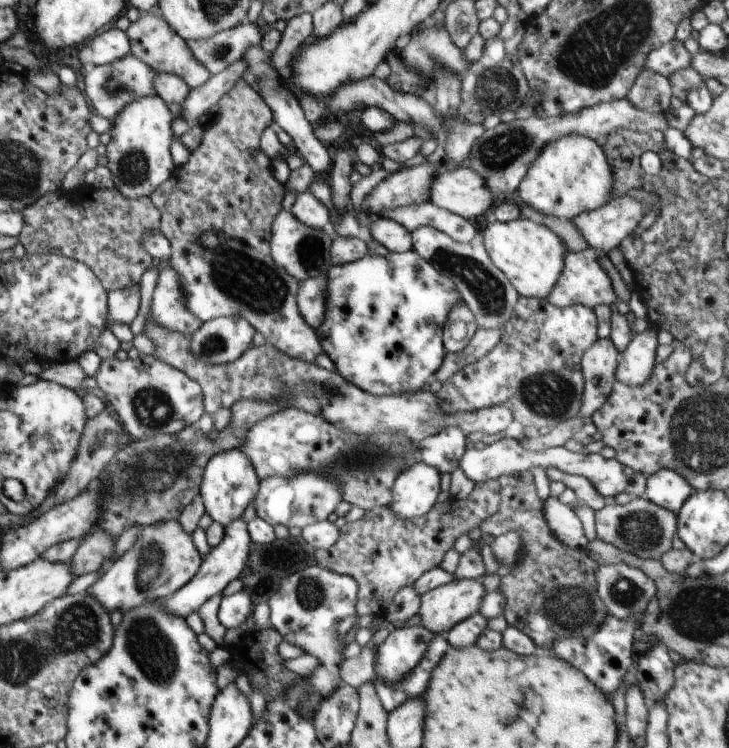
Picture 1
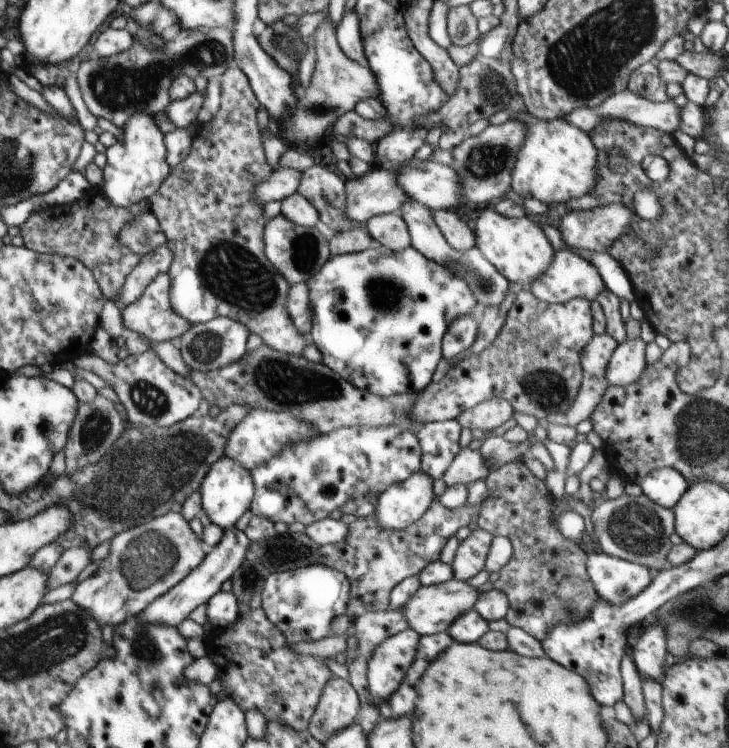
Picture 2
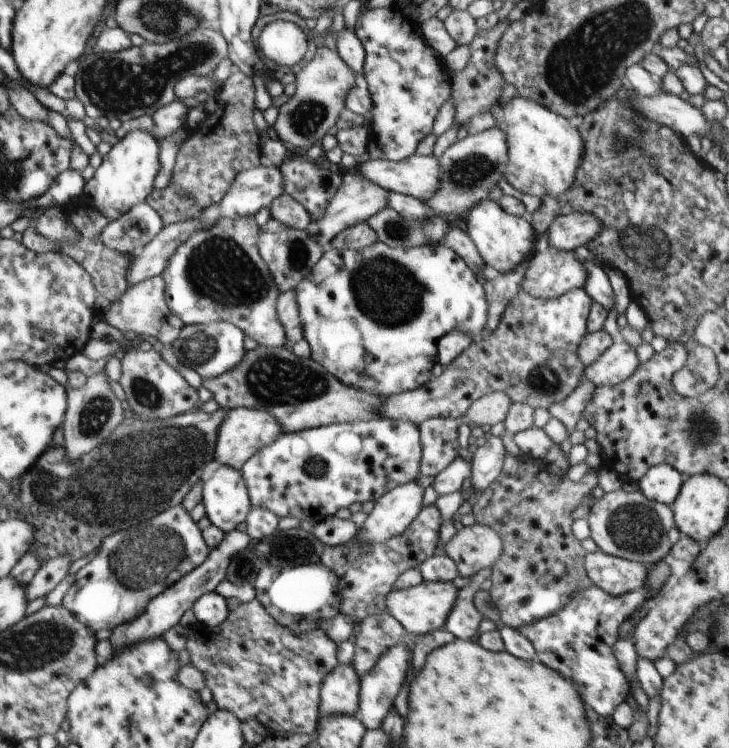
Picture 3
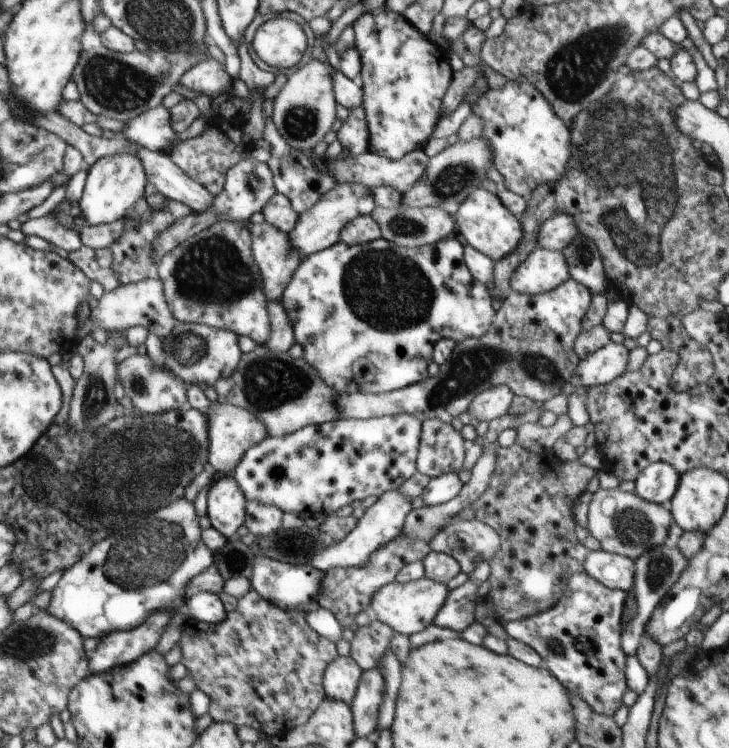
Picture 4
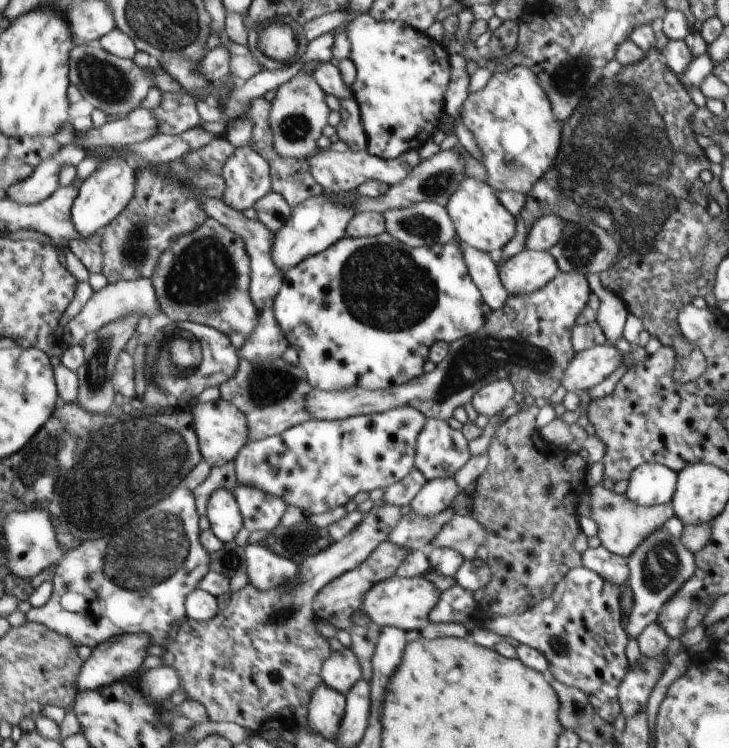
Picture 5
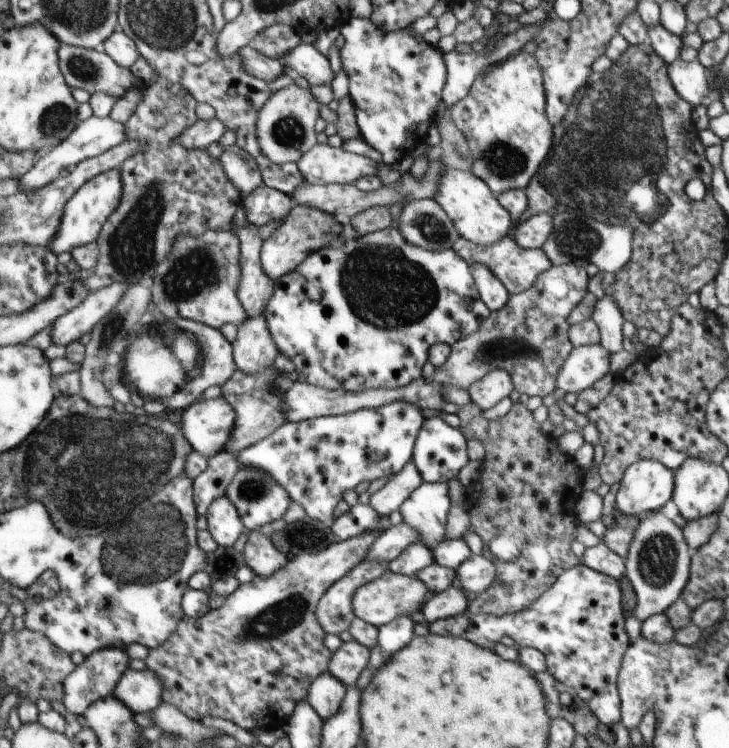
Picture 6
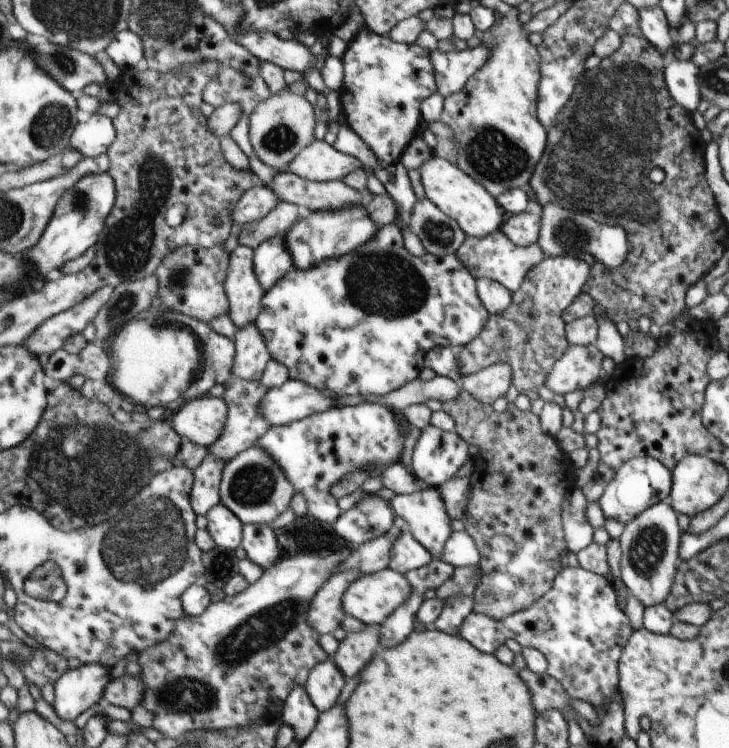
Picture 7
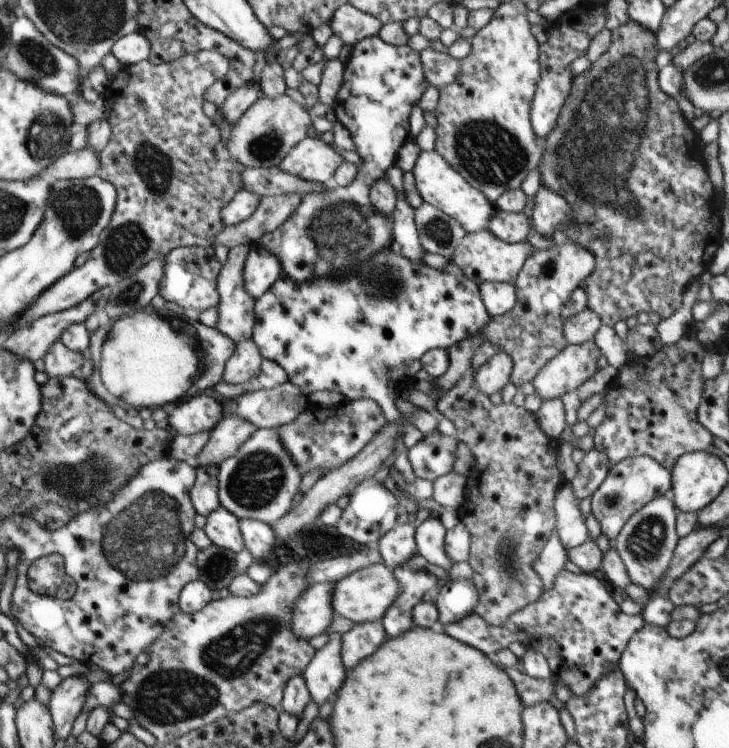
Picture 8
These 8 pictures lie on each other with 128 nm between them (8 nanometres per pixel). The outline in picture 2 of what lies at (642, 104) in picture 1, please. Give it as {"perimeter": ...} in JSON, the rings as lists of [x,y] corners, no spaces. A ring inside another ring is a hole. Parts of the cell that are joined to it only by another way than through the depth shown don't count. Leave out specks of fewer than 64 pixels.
{"perimeter":[[[655,62],[644,63],[634,70],[627,88],[634,94],[655,103],[663,103],[669,99],[666,95],[666,82],[661,77]]]}

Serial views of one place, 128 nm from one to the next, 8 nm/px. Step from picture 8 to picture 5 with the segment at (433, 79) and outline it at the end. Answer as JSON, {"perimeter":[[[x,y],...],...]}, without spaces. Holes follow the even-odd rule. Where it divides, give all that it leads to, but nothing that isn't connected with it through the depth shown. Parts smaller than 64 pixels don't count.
{"perimeter":[[[462,54],[448,57],[451,70],[451,80],[448,84],[444,98],[444,112],[454,118],[453,133],[459,139],[459,144],[465,148],[476,160],[482,160],[481,152],[478,148],[474,135],[462,122],[461,110],[468,97],[468,87],[470,84],[470,74],[466,72],[466,59]]]}

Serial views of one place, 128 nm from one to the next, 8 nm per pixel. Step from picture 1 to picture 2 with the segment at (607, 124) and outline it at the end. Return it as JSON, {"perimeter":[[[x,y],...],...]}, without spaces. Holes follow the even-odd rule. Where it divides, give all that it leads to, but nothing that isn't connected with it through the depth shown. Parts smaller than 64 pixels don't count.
{"perimeter":[[[628,88],[606,99],[597,107],[580,107],[574,109],[564,118],[566,122],[583,130],[585,133],[591,133],[601,122],[608,119],[620,119],[621,121],[626,121],[642,128],[650,127],[668,133],[669,135],[672,135],[676,129],[682,130],[681,109],[674,105],[673,99],[669,98],[663,103],[655,103],[634,94]],[[510,119],[503,124],[489,125],[473,137],[467,135],[464,140],[456,144],[453,148],[454,162],[450,166],[454,167],[461,178],[463,186],[463,200],[461,202],[475,208],[493,205],[498,200],[505,198],[506,190],[511,190],[508,189],[511,188],[511,170],[515,167],[518,153],[523,147],[526,137],[527,124],[520,119]]]}

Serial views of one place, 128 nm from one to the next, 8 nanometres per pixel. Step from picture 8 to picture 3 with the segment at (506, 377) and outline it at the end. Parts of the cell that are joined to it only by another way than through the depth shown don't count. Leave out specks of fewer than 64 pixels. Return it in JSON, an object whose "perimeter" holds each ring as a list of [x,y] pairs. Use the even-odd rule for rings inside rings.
{"perimeter":[[[492,392],[472,402],[462,421],[470,428],[482,427],[482,431],[489,430],[490,432],[490,426],[492,427],[498,422],[505,422],[512,404],[512,400],[506,392]]]}

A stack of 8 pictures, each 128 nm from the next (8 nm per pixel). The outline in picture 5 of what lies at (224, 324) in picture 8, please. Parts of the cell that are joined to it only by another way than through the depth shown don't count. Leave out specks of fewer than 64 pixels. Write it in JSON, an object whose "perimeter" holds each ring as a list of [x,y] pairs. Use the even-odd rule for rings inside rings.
{"perimeter":[[[204,198],[202,200],[202,210],[206,212],[209,219],[216,220],[222,225],[225,225],[228,230],[234,232],[237,236],[242,238],[245,244],[246,254],[250,262],[250,300],[256,306],[256,310],[262,312],[264,310],[273,309],[273,301],[282,286],[285,272],[280,268],[276,268],[276,264],[272,262],[272,244],[274,244],[274,232],[270,232],[262,222],[246,218],[242,212],[234,210],[229,205],[226,205],[221,199],[218,198]]]}

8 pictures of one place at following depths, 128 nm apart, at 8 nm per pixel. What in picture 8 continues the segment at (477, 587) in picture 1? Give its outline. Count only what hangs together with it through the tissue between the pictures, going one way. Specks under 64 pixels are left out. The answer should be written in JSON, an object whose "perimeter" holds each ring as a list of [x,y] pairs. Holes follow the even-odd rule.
{"perimeter":[[[383,563],[372,564],[334,583],[332,610],[334,610],[334,615],[340,615],[354,623],[374,622],[384,617],[386,610],[396,600],[398,590],[400,586],[392,574],[392,569],[384,566]]]}

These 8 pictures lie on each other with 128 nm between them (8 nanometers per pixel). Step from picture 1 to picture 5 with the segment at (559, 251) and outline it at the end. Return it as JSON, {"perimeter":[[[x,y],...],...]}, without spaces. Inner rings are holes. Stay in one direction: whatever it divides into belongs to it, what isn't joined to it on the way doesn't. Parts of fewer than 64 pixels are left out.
{"perimeter":[[[466,176],[462,184],[448,198],[445,208],[454,224],[459,243],[465,243],[477,250],[497,256],[514,236],[515,217],[500,203],[497,192],[486,182],[476,180],[476,177]]]}

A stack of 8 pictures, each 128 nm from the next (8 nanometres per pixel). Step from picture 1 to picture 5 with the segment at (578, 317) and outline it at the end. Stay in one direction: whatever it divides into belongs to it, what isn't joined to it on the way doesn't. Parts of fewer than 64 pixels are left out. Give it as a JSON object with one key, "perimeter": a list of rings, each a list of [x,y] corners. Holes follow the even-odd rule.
{"perimeter":[[[558,272],[556,278],[552,278],[550,282],[546,282],[546,286],[542,286],[535,292],[510,295],[504,307],[494,311],[481,330],[470,337],[452,342],[446,358],[436,365],[432,372],[385,390],[369,390],[362,388],[359,384],[346,390],[336,391],[312,388],[304,398],[304,406],[311,419],[341,420],[357,415],[384,413],[402,406],[412,406],[420,410],[426,419],[436,418],[447,422],[456,408],[465,407],[480,388],[496,380],[508,380],[516,393],[549,399],[561,386],[564,372],[576,354],[571,342],[572,328],[577,324],[578,316],[588,303],[591,292],[586,276],[578,272]]]}

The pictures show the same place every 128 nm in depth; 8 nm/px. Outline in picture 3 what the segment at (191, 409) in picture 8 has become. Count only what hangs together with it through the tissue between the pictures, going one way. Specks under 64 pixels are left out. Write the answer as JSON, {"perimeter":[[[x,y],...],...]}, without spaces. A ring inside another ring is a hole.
{"perimeter":[[[245,407],[228,409],[224,422],[218,428],[213,458],[224,466],[230,466],[235,470],[241,471],[244,462],[248,458],[252,458],[258,450],[262,450],[262,448],[272,444],[282,434],[280,424],[276,422],[276,418],[270,412]]]}

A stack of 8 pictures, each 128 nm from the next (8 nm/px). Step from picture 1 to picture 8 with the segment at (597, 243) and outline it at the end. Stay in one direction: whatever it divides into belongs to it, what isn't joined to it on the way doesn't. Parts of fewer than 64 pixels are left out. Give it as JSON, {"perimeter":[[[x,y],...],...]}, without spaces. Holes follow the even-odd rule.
{"perimeter":[[[496,209],[490,218],[488,230],[503,242],[525,242],[532,230],[531,218],[528,218],[524,212],[510,213]]]}

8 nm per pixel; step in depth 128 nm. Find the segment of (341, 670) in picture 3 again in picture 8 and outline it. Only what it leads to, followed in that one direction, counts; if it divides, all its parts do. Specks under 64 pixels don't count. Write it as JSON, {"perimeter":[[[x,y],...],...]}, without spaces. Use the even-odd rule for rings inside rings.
{"perimeter":[[[382,620],[355,623],[351,630],[342,634],[342,662],[347,671],[368,658],[387,640]]]}

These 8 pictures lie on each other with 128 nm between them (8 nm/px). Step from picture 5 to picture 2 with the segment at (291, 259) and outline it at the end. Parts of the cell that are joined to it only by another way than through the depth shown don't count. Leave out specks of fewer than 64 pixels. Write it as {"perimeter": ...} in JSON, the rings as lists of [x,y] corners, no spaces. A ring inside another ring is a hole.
{"perimeter":[[[375,165],[372,172],[363,177],[348,178],[345,184],[347,215],[366,226],[374,215],[399,212],[410,198],[399,185],[398,175],[396,171]]]}

